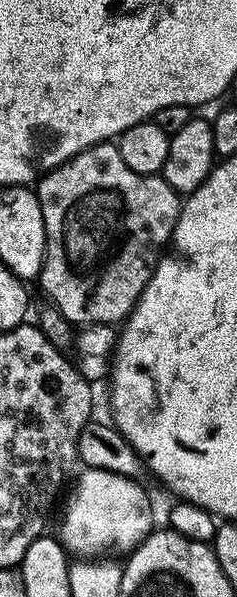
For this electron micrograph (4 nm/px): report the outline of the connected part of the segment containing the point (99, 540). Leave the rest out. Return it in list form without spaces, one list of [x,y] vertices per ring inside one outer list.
[[[88,467],[76,474],[77,486],[65,505],[65,522],[61,525],[59,540],[66,550],[77,555],[87,551],[109,549],[112,545],[126,545],[132,551],[154,532],[153,501],[140,480],[115,475],[111,471]]]

